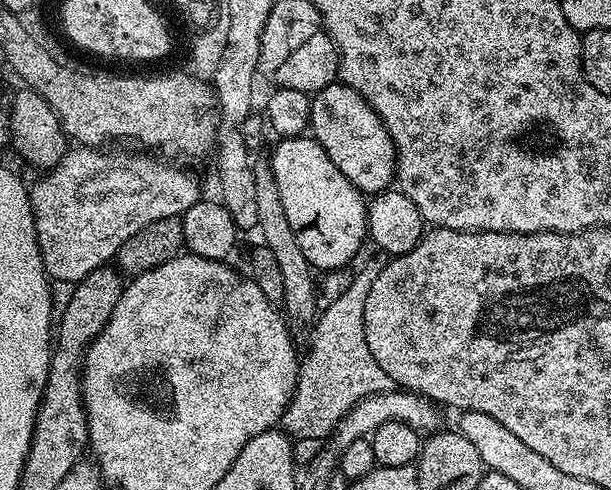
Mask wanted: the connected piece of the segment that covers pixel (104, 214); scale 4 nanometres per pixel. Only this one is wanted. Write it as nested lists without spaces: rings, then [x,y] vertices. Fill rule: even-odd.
[[[83,146],[66,153],[65,159],[52,170],[42,173],[37,183],[32,183],[29,199],[35,216],[35,228],[45,271],[53,282],[81,282],[100,266],[112,263],[117,249],[139,228],[155,224],[155,220],[180,218],[191,204],[202,201],[201,186],[193,174],[176,170],[176,165],[149,152],[128,154],[121,148],[94,148]]]

